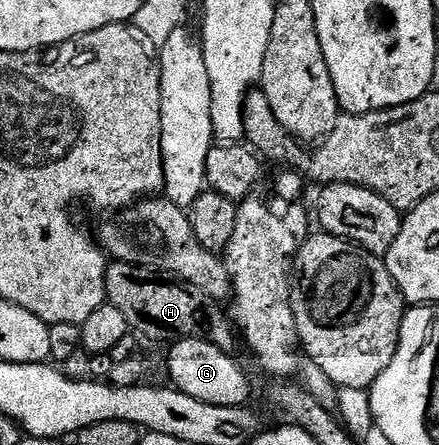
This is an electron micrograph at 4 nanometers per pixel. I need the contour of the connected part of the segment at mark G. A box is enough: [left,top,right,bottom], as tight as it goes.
[167,338,251,407]

